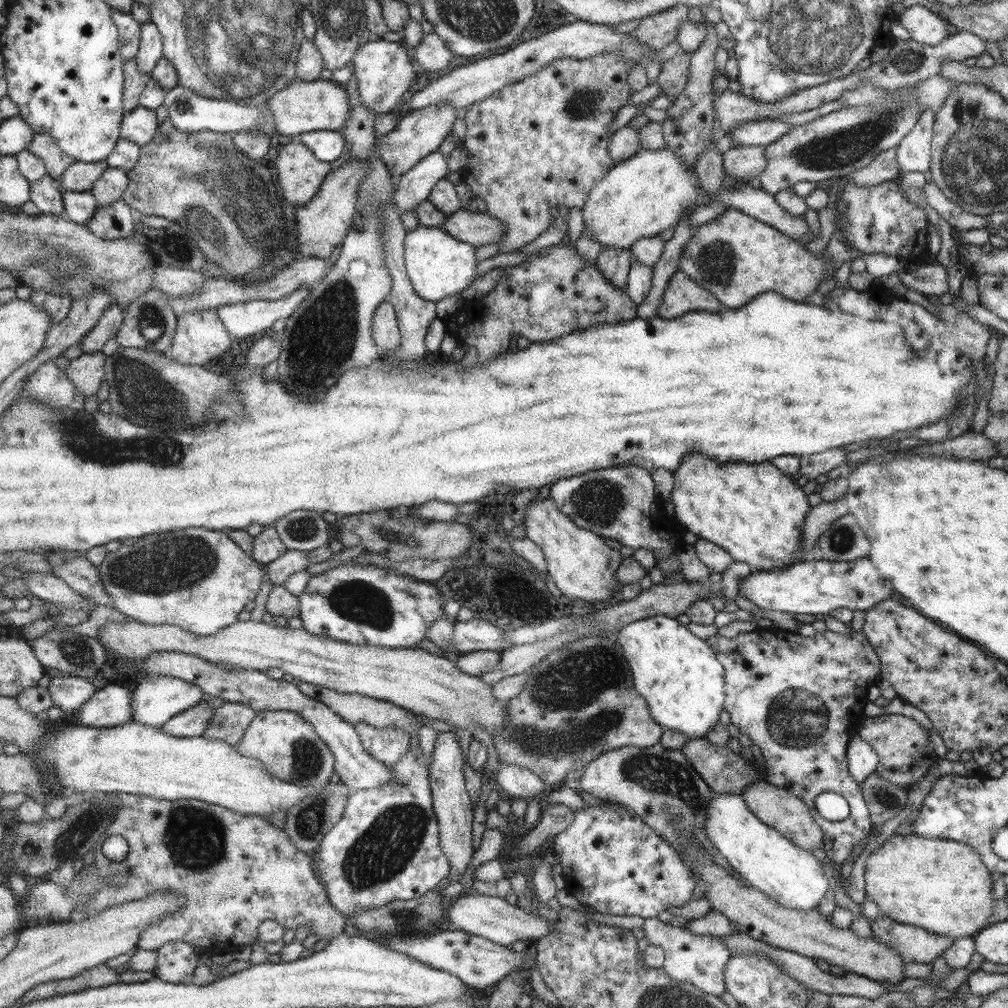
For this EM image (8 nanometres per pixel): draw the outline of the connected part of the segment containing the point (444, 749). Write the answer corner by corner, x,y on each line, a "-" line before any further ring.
437,732
436,739
433,746
433,754
431,754
431,764
429,770
430,779
430,797
433,799
434,814
437,816
438,821
438,837
440,838
440,846
442,847
443,854
447,855
450,860
452,870
459,873
461,876
465,876
461,881
467,882
467,875
464,870
466,864
470,861
471,853
471,802
467,798
467,792
465,792
465,786
463,786
463,754
461,754
461,748
455,740
455,736
451,732

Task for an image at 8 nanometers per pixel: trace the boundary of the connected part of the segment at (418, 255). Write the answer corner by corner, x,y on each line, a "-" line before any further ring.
417,225
412,231
406,231
405,238
405,266
406,274
410,278
411,286
419,298
429,302
443,300
447,296
453,296
457,292
462,292
475,282
475,249
470,243
459,242
447,234
441,227
429,227

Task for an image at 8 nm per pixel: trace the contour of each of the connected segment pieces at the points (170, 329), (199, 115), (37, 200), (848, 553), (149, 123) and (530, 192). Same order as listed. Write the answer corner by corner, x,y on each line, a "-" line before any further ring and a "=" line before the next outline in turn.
152,289
137,298
125,311
123,326
115,336
119,346
170,353
179,317
172,307
171,297
161,290
=
181,85
168,91
164,105
168,108
169,118
181,132
242,133
251,131
262,116
260,106
247,106
231,99
207,98
=
46,175
41,181
34,183
31,187
31,201
39,210
40,214
55,214
65,216
64,206
64,184
=
848,512
841,515
818,536
817,546
822,558
831,562
849,562
867,557
870,541
858,525
856,518
=
139,106
125,115
122,124
122,138
135,142
141,147
151,144
158,134
160,125
157,112
=
604,52
603,54
583,59
559,59
550,62
539,72
518,80
513,85
504,86
501,90
491,94
491,96
468,106
464,114
465,135
462,139
463,147
465,147
468,154
468,160
459,171
460,179
471,191
474,202
482,200
485,203
484,213
502,224
500,239
496,242
499,248
498,252
517,251
521,246
533,242
541,232
545,232
545,228
548,227
547,224
551,222
549,220
549,206
557,207
557,205
563,205
566,208
583,209
583,205
587,202
587,196
589,196
591,190
614,168
610,156
610,140
613,133
609,133
608,124
617,114
621,105
625,104
627,98
634,92
626,83
628,70
633,65
635,65
634,62
630,62
630,60
628,62
621,60
616,52

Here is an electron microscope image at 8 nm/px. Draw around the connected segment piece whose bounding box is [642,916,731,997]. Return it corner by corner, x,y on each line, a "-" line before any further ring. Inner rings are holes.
657,917
645,918
642,926
644,938
649,945
660,946
664,952
662,969
679,982
695,985
704,993
719,997
725,990
725,964
729,960
730,951
715,936
691,934
684,927
671,926
657,920

